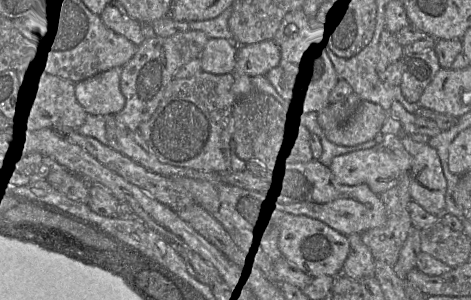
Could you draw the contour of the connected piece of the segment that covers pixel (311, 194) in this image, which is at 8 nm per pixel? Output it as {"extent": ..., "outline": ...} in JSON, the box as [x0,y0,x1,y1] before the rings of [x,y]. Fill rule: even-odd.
{"extent":[257,160,386,236],"outline":[[[317,160],[265,170],[257,187],[259,195],[287,214],[307,215],[319,219],[349,236],[380,227],[386,222],[385,206],[368,185],[349,186],[337,181],[329,167]]]}

